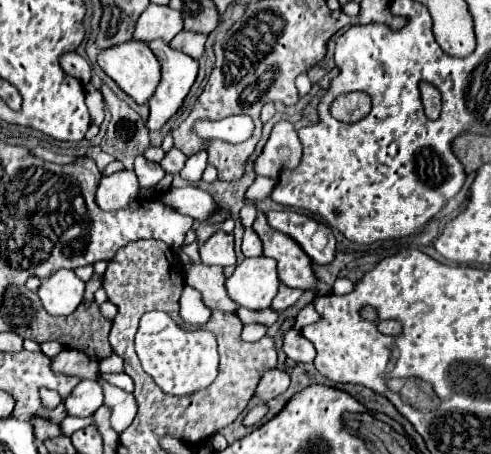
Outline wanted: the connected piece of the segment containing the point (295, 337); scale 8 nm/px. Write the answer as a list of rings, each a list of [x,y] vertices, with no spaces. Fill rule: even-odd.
[[[295,330],[287,332],[283,350],[295,362],[313,362],[315,358],[315,346],[301,332],[295,332]]]

